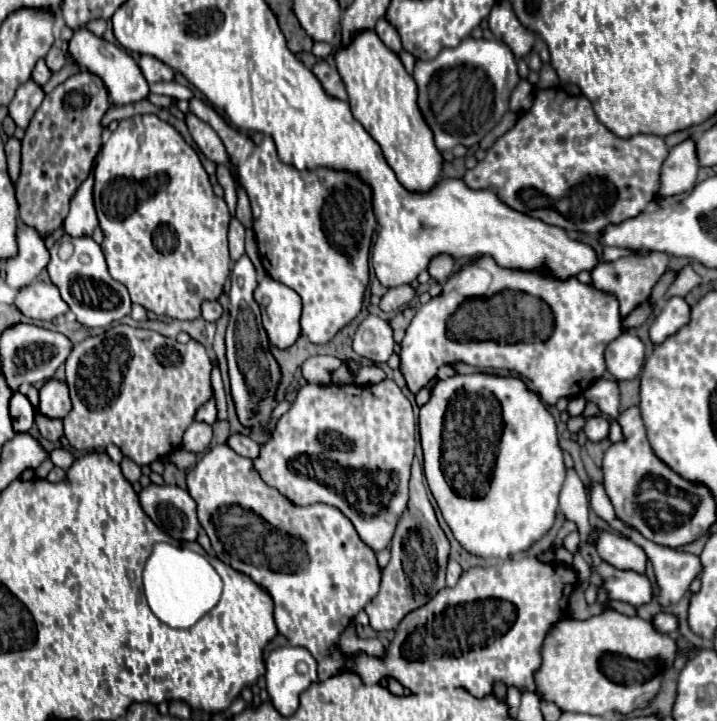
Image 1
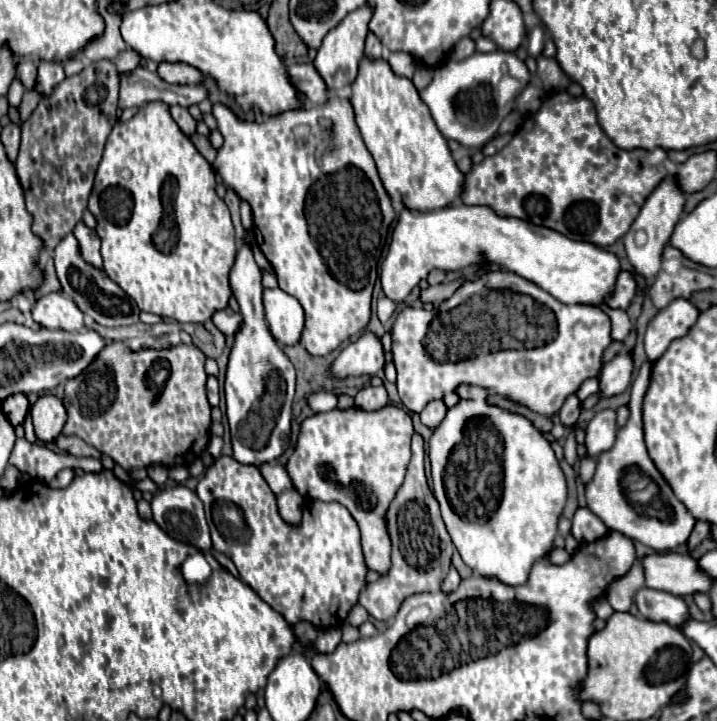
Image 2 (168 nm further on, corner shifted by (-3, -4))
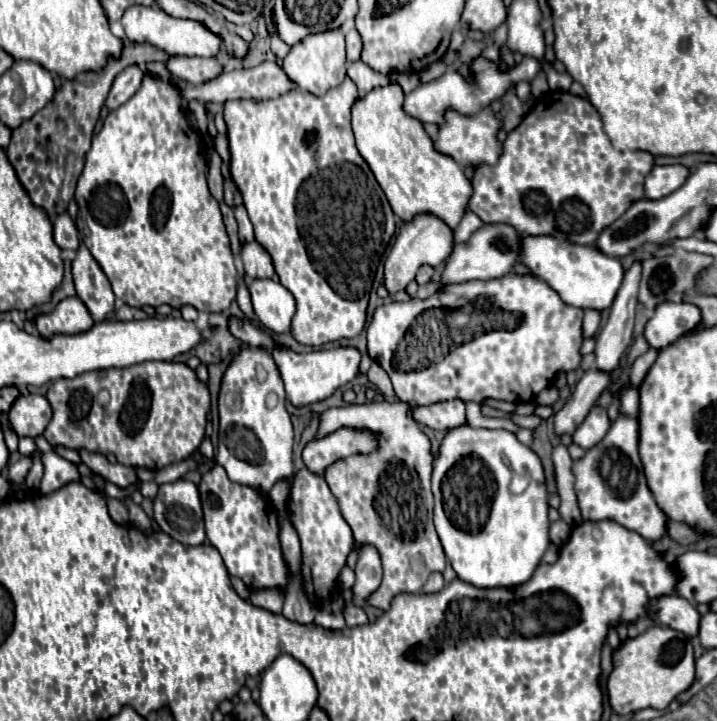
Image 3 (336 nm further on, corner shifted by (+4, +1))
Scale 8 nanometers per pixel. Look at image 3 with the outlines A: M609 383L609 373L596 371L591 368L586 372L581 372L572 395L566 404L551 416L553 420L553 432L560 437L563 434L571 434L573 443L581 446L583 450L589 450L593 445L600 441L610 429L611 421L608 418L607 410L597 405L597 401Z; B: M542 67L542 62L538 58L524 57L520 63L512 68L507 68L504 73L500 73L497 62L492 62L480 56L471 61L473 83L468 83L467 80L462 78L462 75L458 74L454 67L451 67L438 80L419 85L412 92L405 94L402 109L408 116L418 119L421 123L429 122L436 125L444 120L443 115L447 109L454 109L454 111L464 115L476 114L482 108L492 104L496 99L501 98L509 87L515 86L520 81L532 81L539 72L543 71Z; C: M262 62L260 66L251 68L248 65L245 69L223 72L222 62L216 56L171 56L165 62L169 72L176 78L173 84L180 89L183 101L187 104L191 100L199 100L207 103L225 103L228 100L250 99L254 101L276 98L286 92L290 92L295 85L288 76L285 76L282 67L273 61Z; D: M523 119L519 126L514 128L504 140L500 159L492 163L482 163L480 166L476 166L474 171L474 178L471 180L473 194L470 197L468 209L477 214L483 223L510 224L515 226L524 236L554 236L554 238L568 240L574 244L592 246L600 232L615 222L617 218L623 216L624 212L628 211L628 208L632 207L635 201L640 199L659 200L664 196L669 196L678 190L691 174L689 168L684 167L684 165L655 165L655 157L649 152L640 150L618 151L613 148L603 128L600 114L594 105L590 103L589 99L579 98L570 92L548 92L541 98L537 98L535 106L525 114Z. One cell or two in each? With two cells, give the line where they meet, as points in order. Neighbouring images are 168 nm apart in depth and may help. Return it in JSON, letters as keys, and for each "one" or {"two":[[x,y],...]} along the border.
{"A":{"two":[[596,405],[585,415],[573,432],[573,435]]},"B":"one","C":{"two":[[223,72],[214,79],[196,85],[191,85],[176,78]]},"D":{"two":[[655,165],[645,176],[643,182],[644,198]]}}

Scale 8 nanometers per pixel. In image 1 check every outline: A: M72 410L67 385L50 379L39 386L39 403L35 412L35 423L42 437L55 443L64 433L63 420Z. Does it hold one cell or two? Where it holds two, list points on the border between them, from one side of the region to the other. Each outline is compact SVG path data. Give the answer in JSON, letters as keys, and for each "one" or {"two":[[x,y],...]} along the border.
{"A":{"two":[[36,411],[48,417],[62,420]]}}

